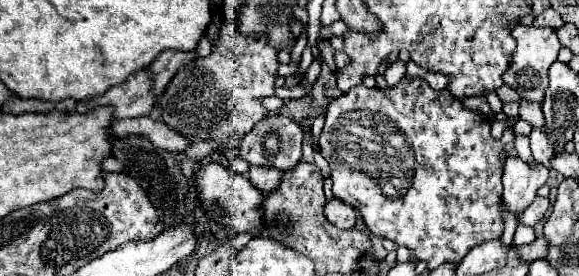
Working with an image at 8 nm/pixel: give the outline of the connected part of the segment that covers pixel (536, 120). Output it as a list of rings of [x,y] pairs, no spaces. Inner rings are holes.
[[[520,101],[520,119],[528,121],[532,127],[542,127],[544,125],[544,115],[542,115],[540,103]]]

